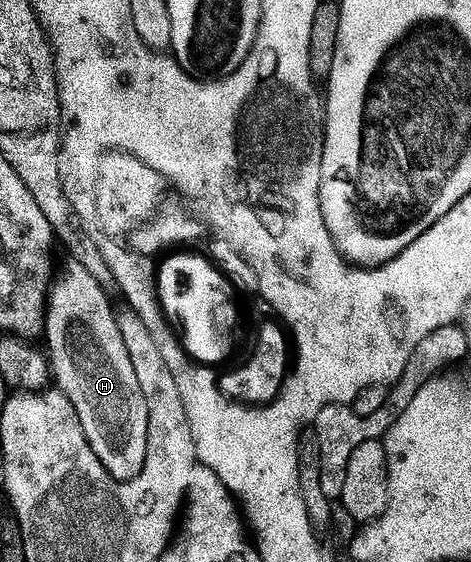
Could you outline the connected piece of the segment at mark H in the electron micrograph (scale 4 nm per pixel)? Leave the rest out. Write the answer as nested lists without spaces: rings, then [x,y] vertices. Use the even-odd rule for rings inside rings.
[[[68,260],[66,264],[67,266],[64,267],[63,274],[61,274],[60,277],[58,274],[58,276],[50,282],[47,290],[47,303],[43,315],[43,332],[41,337],[42,340],[47,340],[45,354],[50,364],[50,376],[53,378],[57,388],[69,399],[69,403],[73,403],[73,411],[77,411],[79,429],[85,431],[85,439],[89,439],[89,447],[93,447],[97,459],[101,459],[105,471],[109,471],[109,475],[113,479],[128,481],[129,479],[133,479],[141,471],[141,467],[145,467],[147,428],[149,427],[149,411],[145,403],[145,395],[141,395],[141,383],[137,383],[137,371],[133,367],[131,352],[125,347],[125,339],[121,335],[121,331],[115,322],[116,310],[114,308],[111,309],[111,303],[107,299],[107,296],[109,296],[108,292],[103,289],[101,283],[97,283],[97,279],[93,279],[93,275],[89,275],[89,271],[85,271],[85,267],[81,263]]]

